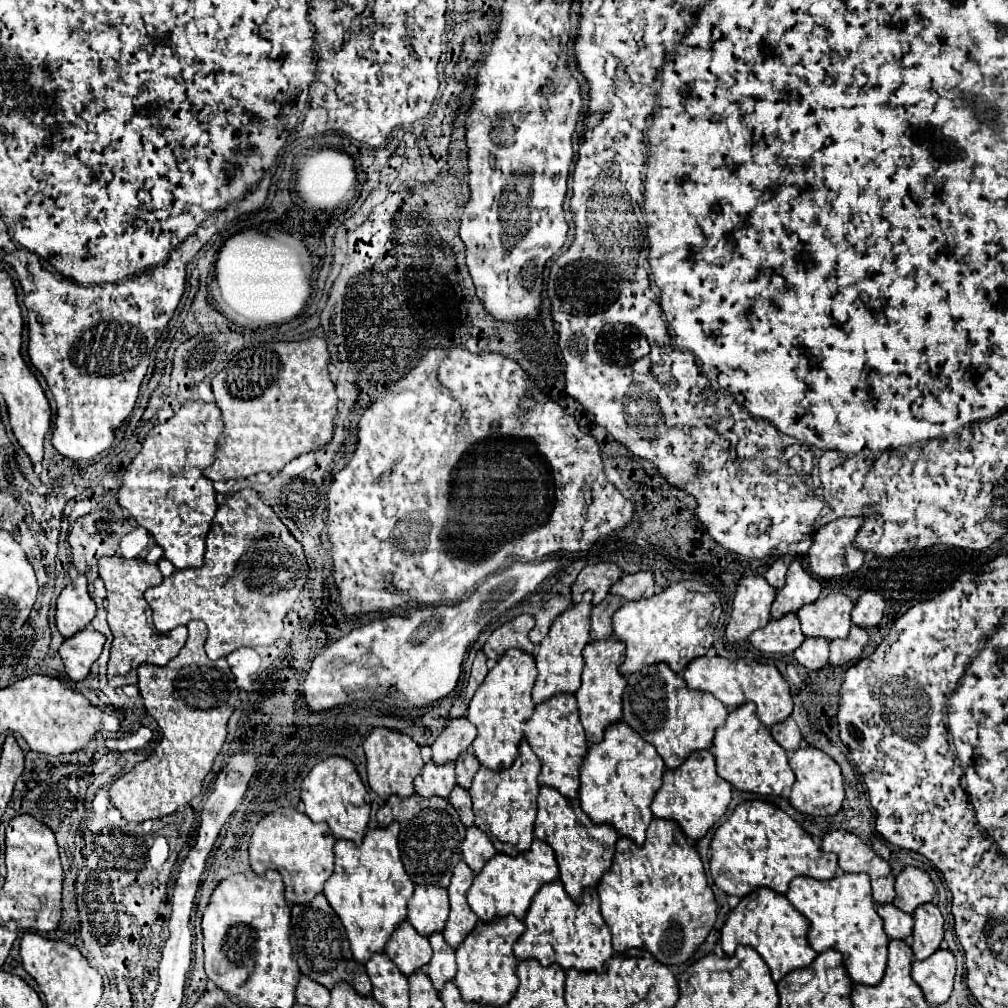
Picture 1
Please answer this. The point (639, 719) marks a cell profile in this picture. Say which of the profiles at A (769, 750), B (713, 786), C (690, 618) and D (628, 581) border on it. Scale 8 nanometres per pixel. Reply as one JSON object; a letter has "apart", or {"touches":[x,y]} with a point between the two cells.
{"A":{"touches":[718,728]},"B":{"touches":[688,757]},"C":{"touches":[653,665]},"D":"apart"}

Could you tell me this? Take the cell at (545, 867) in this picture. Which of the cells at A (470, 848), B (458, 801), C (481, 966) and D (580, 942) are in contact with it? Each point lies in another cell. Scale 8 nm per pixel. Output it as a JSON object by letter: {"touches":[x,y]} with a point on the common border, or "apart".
{"A":{"touches":[485,865]},"B":"apart","C":{"touches":[502,917]},"D":{"touches":[534,896]}}

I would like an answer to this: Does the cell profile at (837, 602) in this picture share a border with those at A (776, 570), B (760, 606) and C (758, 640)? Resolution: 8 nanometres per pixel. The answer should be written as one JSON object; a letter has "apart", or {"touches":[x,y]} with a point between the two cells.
{"A":"apart","B":"apart","C":{"touches":[800,625]}}

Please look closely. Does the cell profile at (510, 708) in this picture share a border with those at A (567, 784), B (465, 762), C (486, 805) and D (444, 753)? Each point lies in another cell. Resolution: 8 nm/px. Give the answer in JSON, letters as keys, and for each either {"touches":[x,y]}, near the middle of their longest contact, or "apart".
{"A":{"touches":[526,721]},"B":{"touches":[475,757]},"C":{"touches":[507,767]},"D":{"touches":[476,731]}}

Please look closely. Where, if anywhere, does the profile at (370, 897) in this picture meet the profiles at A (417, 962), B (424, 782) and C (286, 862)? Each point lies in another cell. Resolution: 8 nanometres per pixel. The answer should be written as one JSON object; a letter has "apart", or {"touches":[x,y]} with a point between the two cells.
{"A":{"touches":[392,934]},"B":"apart","C":{"touches":[333,866]}}

